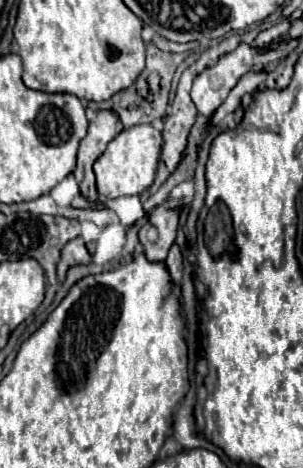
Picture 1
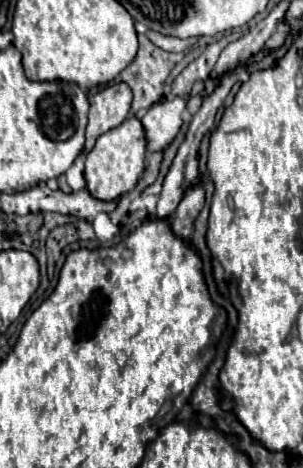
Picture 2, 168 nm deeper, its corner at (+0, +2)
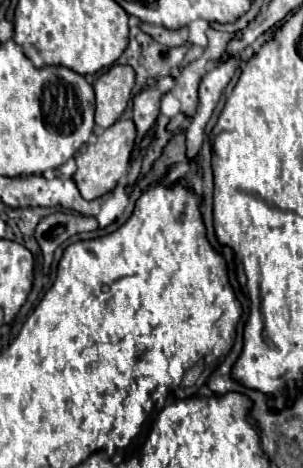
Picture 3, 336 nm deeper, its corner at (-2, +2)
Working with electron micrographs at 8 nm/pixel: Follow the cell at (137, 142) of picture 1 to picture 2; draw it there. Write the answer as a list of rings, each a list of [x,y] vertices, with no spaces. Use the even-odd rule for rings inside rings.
[[[129,117],[119,127],[103,133],[93,151],[85,157],[85,181],[87,191],[101,201],[113,201],[121,197],[123,193],[131,191],[137,181],[141,179],[141,173],[145,171],[145,159],[147,159],[147,137],[145,127],[139,119]]]

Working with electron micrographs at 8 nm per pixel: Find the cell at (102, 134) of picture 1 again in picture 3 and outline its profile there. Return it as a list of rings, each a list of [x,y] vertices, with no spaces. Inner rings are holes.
[[[119,63],[109,67],[105,73],[101,73],[95,79],[93,83],[97,97],[95,123],[101,129],[111,127],[125,111],[133,83],[135,83],[135,71],[129,65],[119,65]]]

